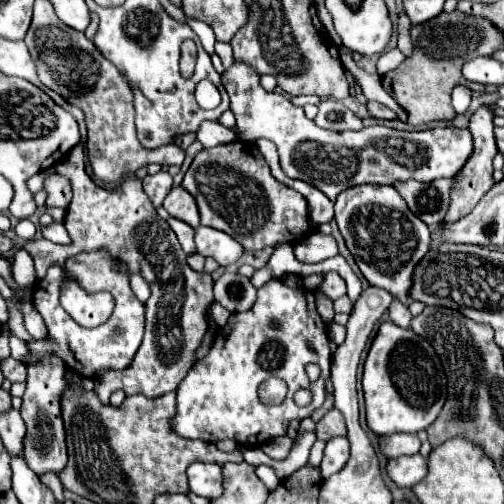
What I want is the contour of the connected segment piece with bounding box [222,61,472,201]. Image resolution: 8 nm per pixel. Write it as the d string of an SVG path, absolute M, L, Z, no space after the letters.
M234 61L234 65L222 75L222 85L230 95L230 109L236 115L240 137L244 141L264 137L276 143L282 171L292 179L318 187L332 201L346 187L362 183L394 185L394 181L406 179L432 183L434 179L454 177L472 153L470 131L456 127L414 131L418 135L388 129L384 125L344 133L320 129L306 119L304 109L292 105L286 95L264 91L258 83L258 73L238 61Z

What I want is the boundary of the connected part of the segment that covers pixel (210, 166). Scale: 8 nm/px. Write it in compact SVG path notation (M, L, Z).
M234 141L202 149L186 171L182 187L194 195L202 225L228 233L244 249L264 249L280 241L298 243L312 233L306 199L272 177L254 143Z

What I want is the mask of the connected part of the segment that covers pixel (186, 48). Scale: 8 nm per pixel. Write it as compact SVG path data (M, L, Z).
M194 41L182 43L182 57L180 57L180 73L182 77L190 77L196 65L196 45Z

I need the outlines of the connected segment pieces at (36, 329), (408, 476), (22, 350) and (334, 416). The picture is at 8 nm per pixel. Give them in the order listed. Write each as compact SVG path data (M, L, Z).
M26 303L26 305L22 307L22 315L24 315L24 327L26 327L26 331L28 331L34 339L40 339L40 335L46 333L42 317L34 311L34 307L32 307L30 303Z
M416 453L410 457L398 457L398 459L390 459L386 465L388 477L398 485L398 487L414 487L426 473L426 459Z
M14 333L10 335L10 349L12 349L12 357L14 357L14 359L18 359L18 361L24 359L24 355L26 355L26 345L24 345L24 341L20 341Z
M334 407L316 423L316 437L326 443L338 435L346 435L346 425L344 425L342 413Z

